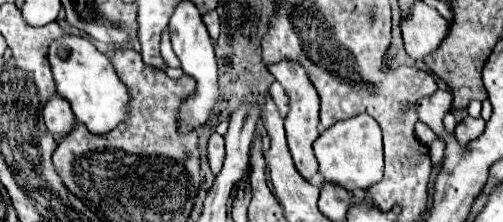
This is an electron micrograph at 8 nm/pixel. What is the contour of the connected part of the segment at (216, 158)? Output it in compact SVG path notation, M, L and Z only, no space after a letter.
M214 132L214 134L210 136L210 140L208 140L208 160L210 160L210 168L212 168L214 174L218 174L218 172L222 170L224 156L226 156L224 138Z

